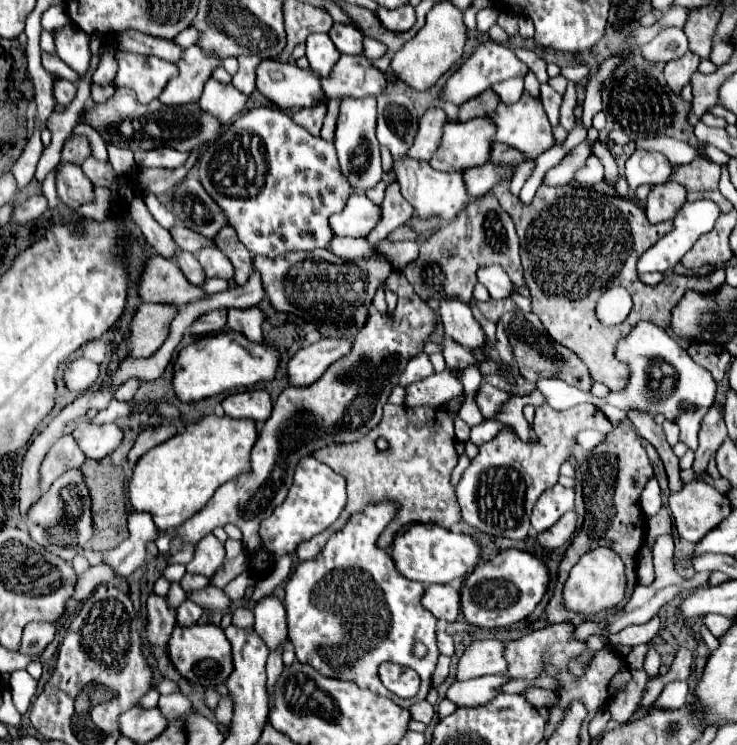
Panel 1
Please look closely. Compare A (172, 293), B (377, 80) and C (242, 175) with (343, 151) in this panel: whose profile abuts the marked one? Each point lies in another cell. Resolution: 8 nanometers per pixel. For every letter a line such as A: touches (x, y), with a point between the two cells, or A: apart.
A: apart
B: touches (356, 97)
C: touches (339, 167)

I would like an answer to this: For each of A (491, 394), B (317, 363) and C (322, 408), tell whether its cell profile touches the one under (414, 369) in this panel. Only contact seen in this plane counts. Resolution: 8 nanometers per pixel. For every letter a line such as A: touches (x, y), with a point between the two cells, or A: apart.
A: apart
B: apart
C: touches (406, 365)

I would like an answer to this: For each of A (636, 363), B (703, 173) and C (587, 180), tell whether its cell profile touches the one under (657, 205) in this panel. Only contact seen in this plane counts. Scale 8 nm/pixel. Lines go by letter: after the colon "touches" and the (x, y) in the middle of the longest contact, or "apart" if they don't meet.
A: apart
B: touches (680, 184)
C: apart

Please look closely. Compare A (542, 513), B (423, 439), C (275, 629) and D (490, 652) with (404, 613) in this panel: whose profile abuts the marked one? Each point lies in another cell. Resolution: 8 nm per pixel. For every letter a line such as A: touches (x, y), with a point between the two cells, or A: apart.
A: apart
B: touches (354, 515)
C: touches (286, 622)
D: apart

